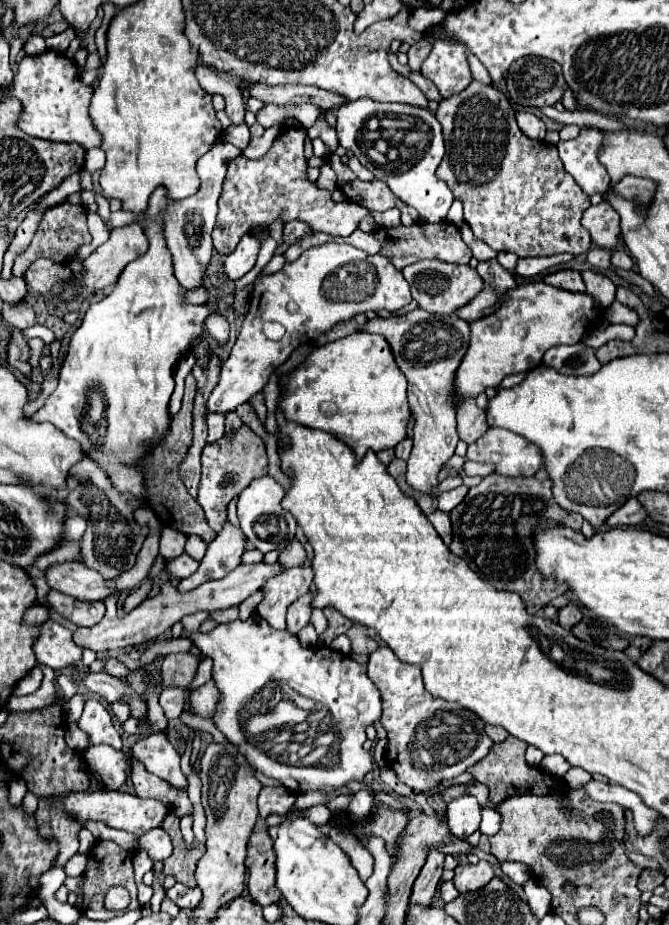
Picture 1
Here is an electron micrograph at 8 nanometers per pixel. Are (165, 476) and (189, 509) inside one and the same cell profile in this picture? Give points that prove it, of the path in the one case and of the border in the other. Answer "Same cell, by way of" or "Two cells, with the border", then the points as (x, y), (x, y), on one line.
Same cell, by way of (173, 494)

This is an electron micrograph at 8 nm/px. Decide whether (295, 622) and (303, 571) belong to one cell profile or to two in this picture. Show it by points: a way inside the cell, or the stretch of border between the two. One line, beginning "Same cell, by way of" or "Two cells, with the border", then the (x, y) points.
Two cells, with the border (285, 631), (287, 609), (293, 604), (293, 601), (299, 600), (302, 596), (309, 595)

